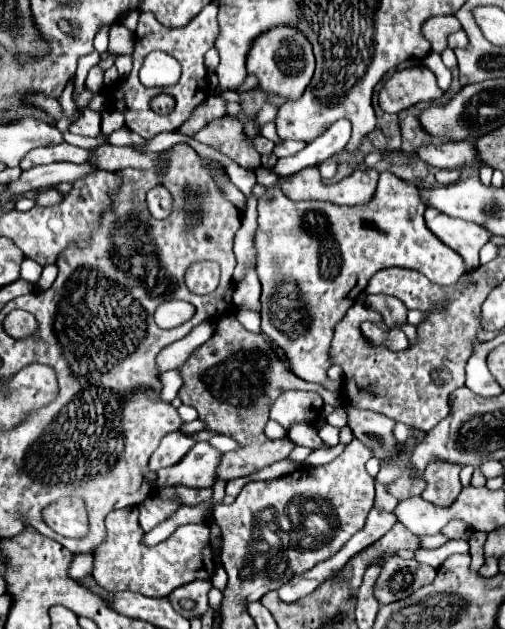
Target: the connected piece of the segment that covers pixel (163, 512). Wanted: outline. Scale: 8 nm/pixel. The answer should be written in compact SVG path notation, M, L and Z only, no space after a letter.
M158 495L148 497L144 503L138 505L140 511L140 525L144 531L152 531L158 523L168 519L180 507L178 501L164 501Z

